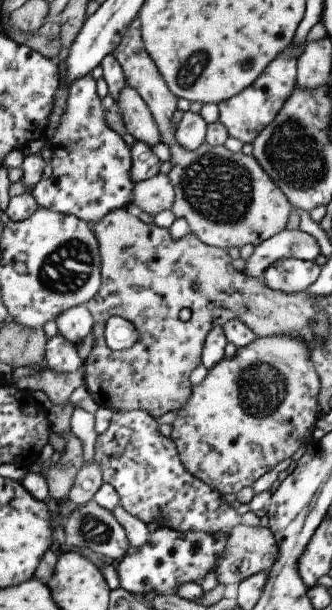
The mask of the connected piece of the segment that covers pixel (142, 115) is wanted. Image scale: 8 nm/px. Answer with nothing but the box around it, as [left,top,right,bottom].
[115,84,160,147]

